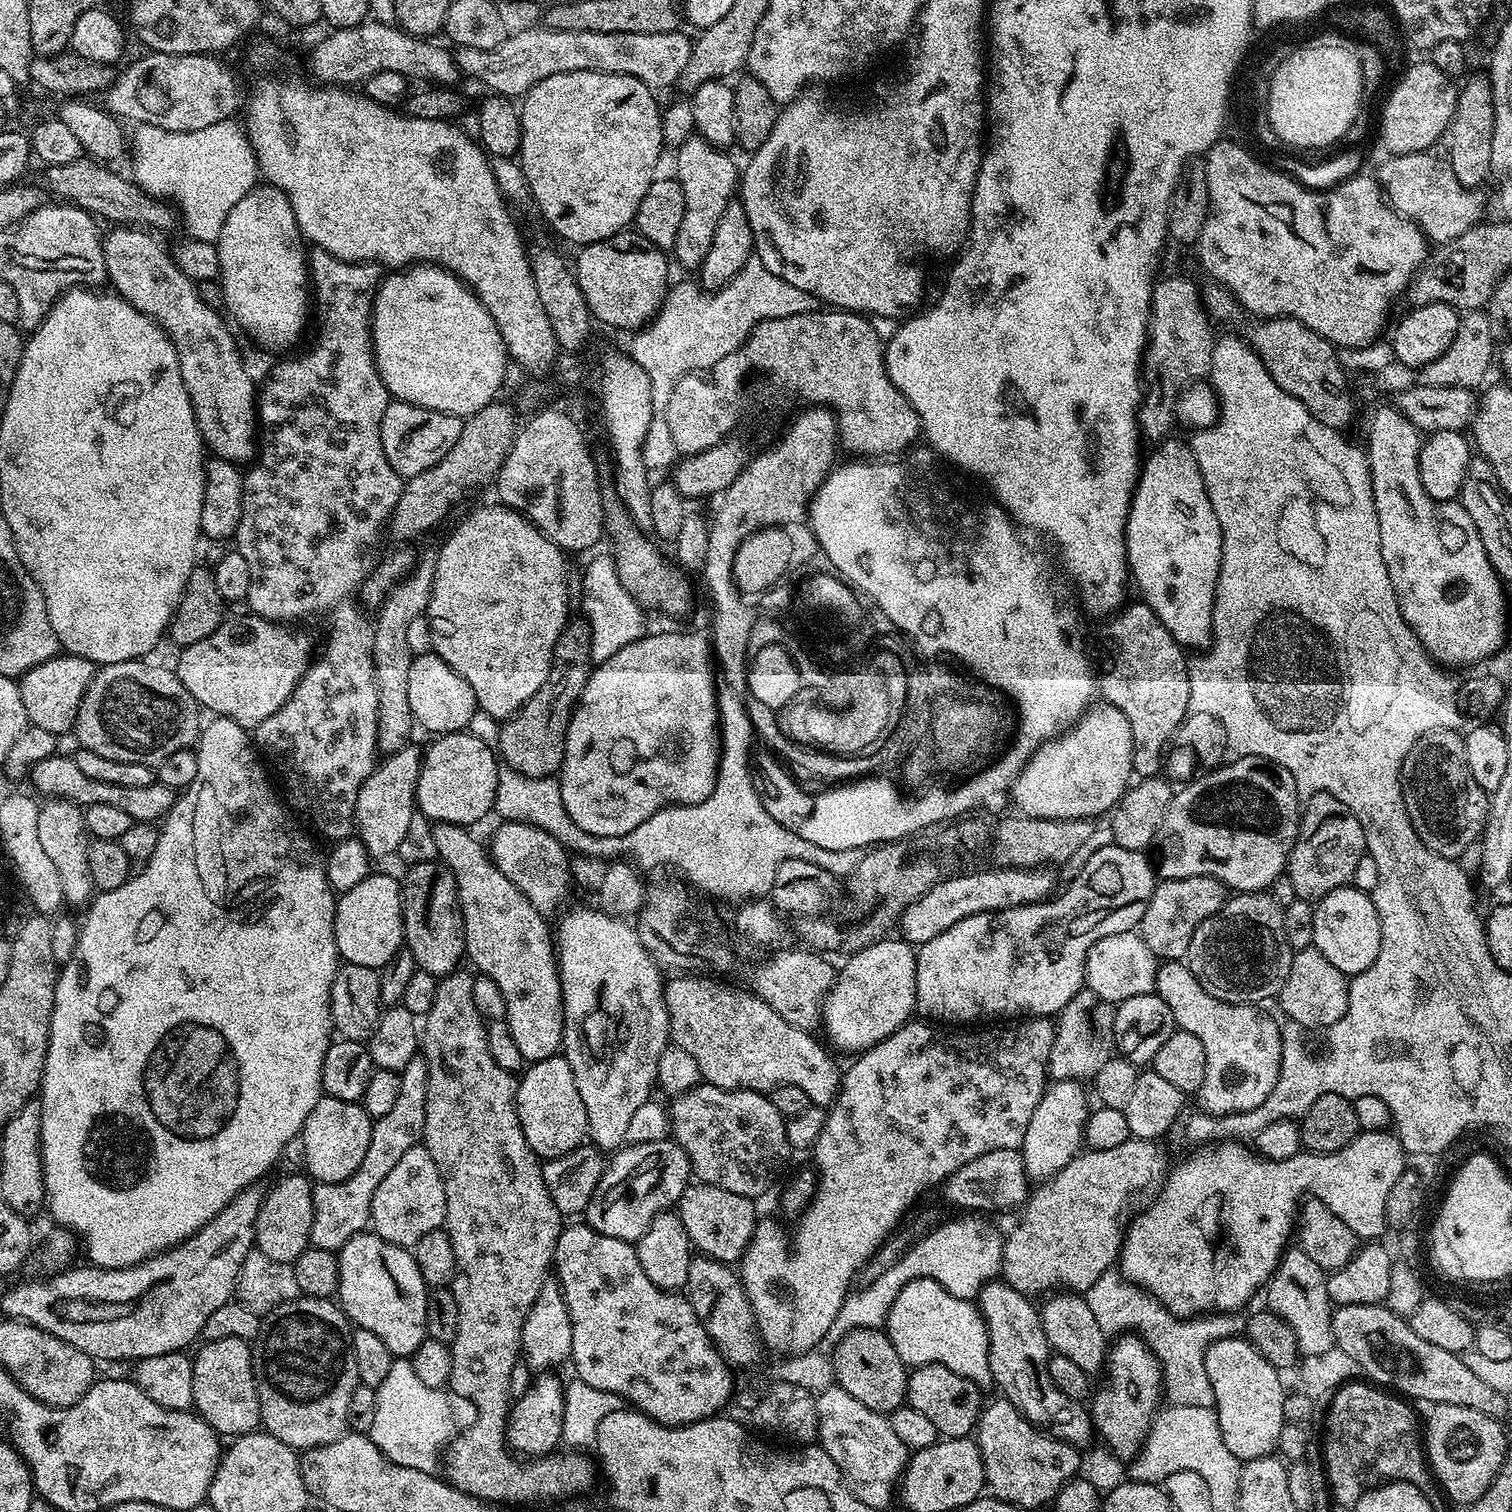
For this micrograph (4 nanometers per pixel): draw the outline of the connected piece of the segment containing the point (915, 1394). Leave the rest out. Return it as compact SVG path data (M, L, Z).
M922 1364L913 1367L908 1374L907 1407L919 1410L929 1422L934 1422L941 1437L958 1440L973 1435L982 1411L981 1389L974 1382L963 1380L954 1370L946 1370L941 1364Z

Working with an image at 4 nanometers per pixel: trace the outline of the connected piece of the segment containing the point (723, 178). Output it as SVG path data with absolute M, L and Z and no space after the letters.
M693 134L682 145L675 149L676 172L674 178L682 186L682 194L686 194L686 214L682 214L682 223L678 230L678 238L674 238L671 255L684 268L699 269L706 258L710 246L714 242L714 230L718 226L718 218L726 211L726 206L738 192L738 164L728 157L723 148L715 148L698 134Z

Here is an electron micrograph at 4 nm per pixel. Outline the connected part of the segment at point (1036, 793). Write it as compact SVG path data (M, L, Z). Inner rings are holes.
M1100 702L1089 707L1063 734L1037 747L1024 769L1014 777L1010 793L1025 816L1086 820L1103 812L1111 813L1133 780L1130 722L1126 722L1126 714L1113 704Z

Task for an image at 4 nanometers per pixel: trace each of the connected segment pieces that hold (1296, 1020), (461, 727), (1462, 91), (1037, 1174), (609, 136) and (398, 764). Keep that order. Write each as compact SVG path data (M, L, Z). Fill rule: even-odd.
M1315 946L1302 948L1293 955L1290 974L1286 974L1278 1003L1291 1023L1298 1024L1305 1030L1327 1030L1346 1014L1349 983L1349 977L1342 970L1338 970L1338 966L1332 965L1326 954L1322 954Z
M435 651L412 657L410 679L406 681L406 695L410 697L413 721L419 727L421 724L431 734L463 732L467 729L470 718L474 718L478 711L470 682L459 676Z
M1469 75L1459 85L1456 94L1456 112L1452 115L1452 121L1446 133L1446 144L1448 140L1448 152L1446 159L1458 177L1462 186L1476 190L1480 183L1487 178L1488 172L1493 171L1491 160L1491 147L1494 137L1494 96L1491 94L1491 82L1487 75Z
M1079 1079L1049 1083L1038 1106L1034 1106L1034 1114L1030 1114L1030 1126L1026 1126L1024 1142L1019 1147L1029 1181L1052 1179L1081 1151L1084 1125L1090 1113L1087 1106L1088 1092L1083 1086L1085 1085Z
M574 70L566 74L550 74L550 78L542 78L529 92L524 93L520 110L520 150L518 161L525 172L526 182L531 192L531 203L540 207L544 220L564 240L575 246L602 242L602 238L610 238L614 234L625 231L635 221L638 202L646 198L646 190L650 190L654 177L657 175L656 163L660 155L666 151L662 138L662 108L656 105L653 89L648 88L638 78L626 74L606 74L590 70Z
M409 742L398 751L385 755L358 790L354 832L366 846L368 855L373 858L394 855L403 846L404 839L412 828L412 812L414 816L416 808L416 783L422 763L421 749L416 749L414 744Z

